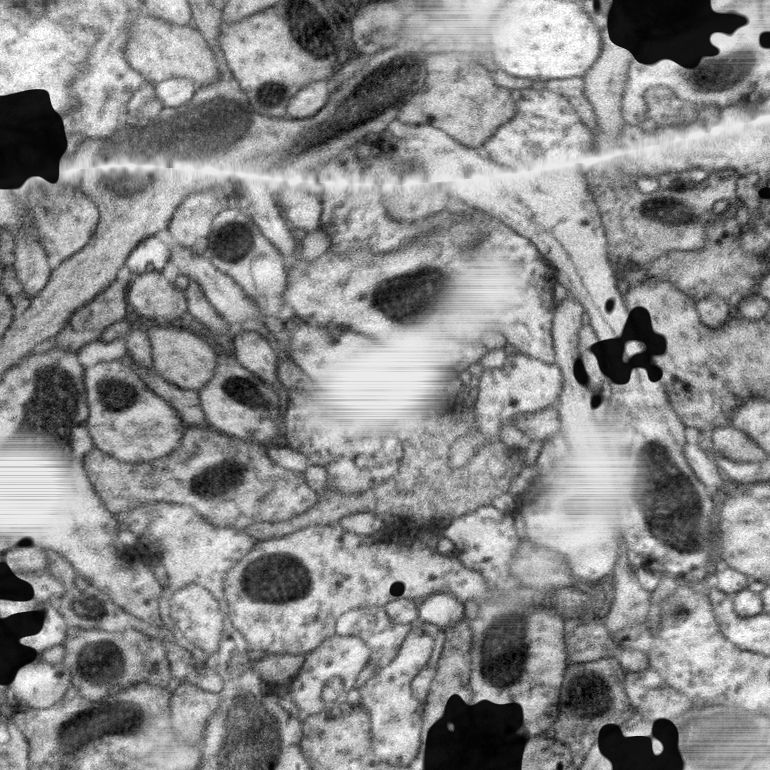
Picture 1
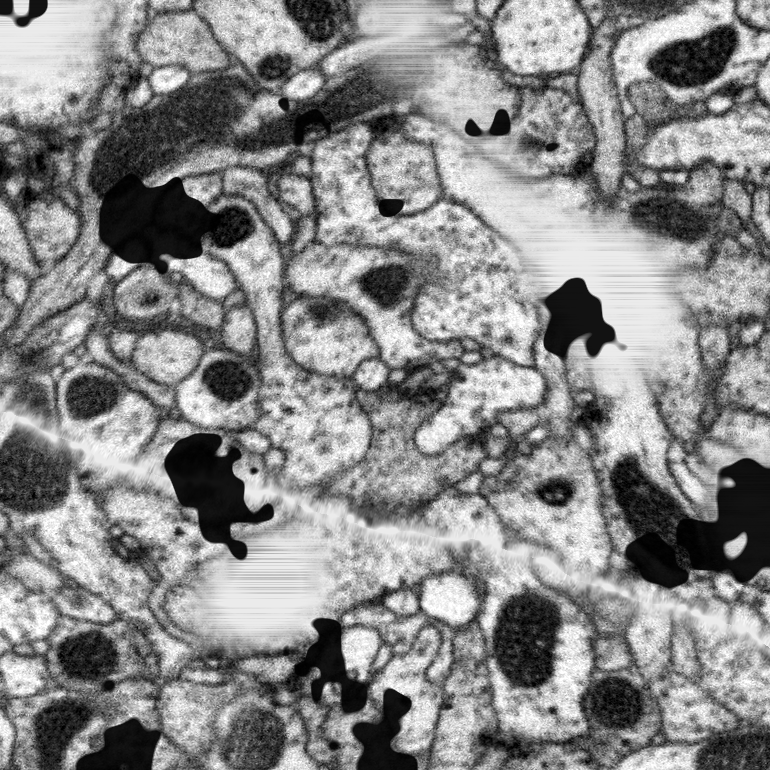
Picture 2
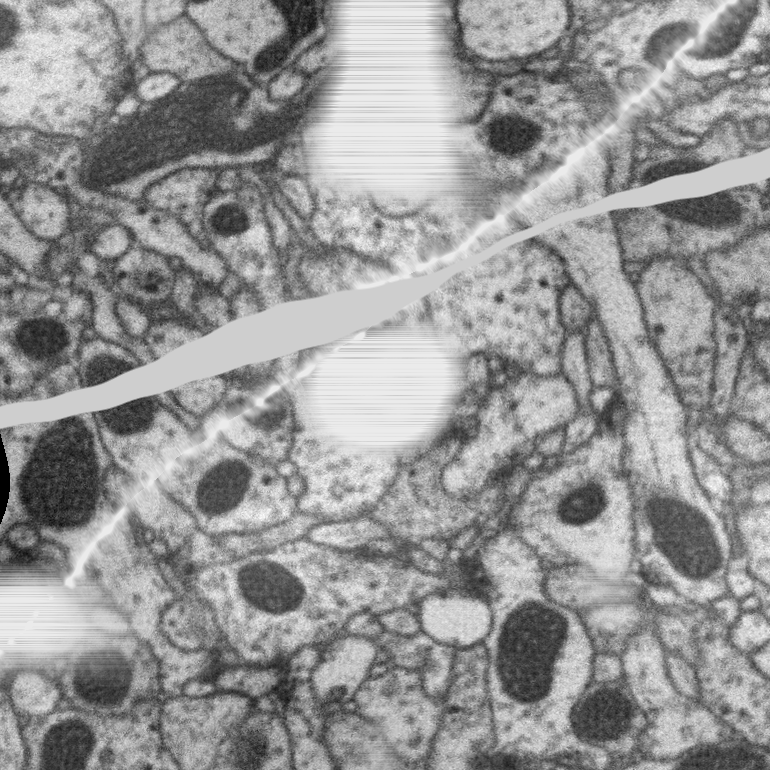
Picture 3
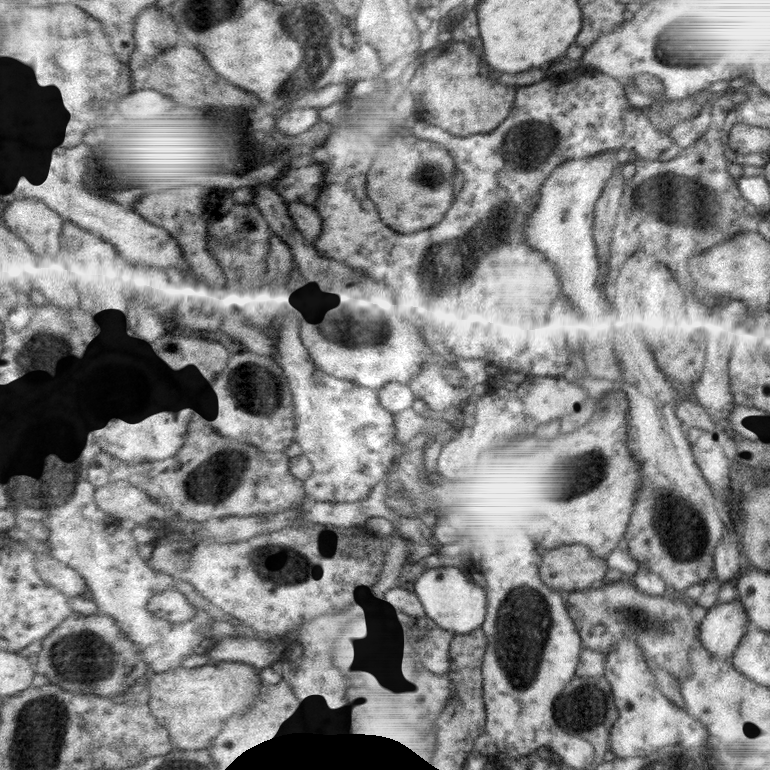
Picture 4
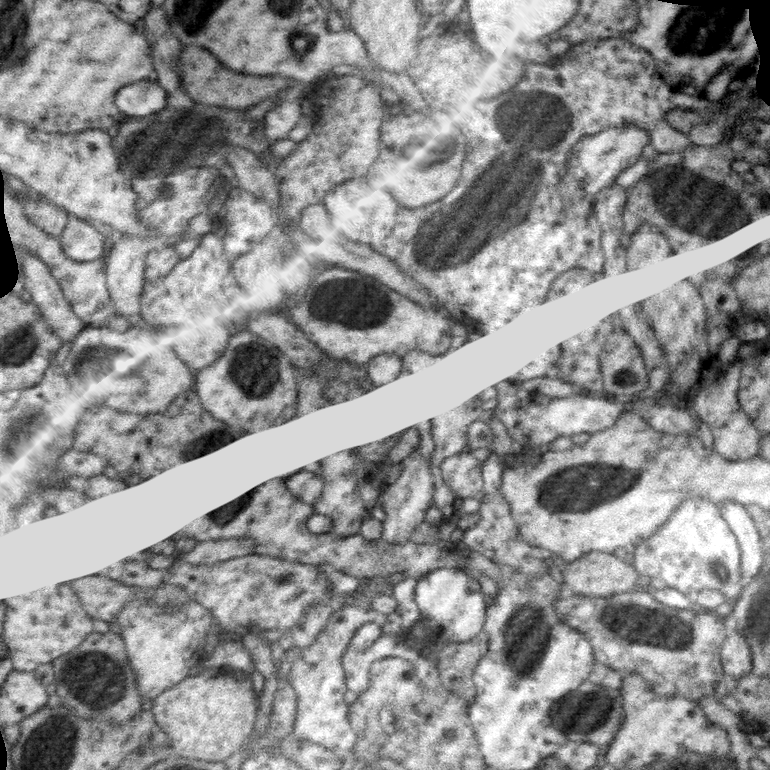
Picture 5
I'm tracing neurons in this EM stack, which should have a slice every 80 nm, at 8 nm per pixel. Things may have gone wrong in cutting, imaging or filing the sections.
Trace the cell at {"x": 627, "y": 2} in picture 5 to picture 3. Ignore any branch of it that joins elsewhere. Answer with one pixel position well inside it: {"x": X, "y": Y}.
{"x": 590, "y": 9}

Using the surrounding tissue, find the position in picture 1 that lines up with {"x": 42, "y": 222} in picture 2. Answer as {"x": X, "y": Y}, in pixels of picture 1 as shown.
{"x": 59, "y": 213}

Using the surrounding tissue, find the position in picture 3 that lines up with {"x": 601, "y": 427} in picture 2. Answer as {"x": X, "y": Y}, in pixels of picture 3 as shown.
{"x": 622, "y": 425}

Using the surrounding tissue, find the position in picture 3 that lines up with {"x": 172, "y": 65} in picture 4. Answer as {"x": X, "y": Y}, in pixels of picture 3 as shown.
{"x": 174, "y": 44}

